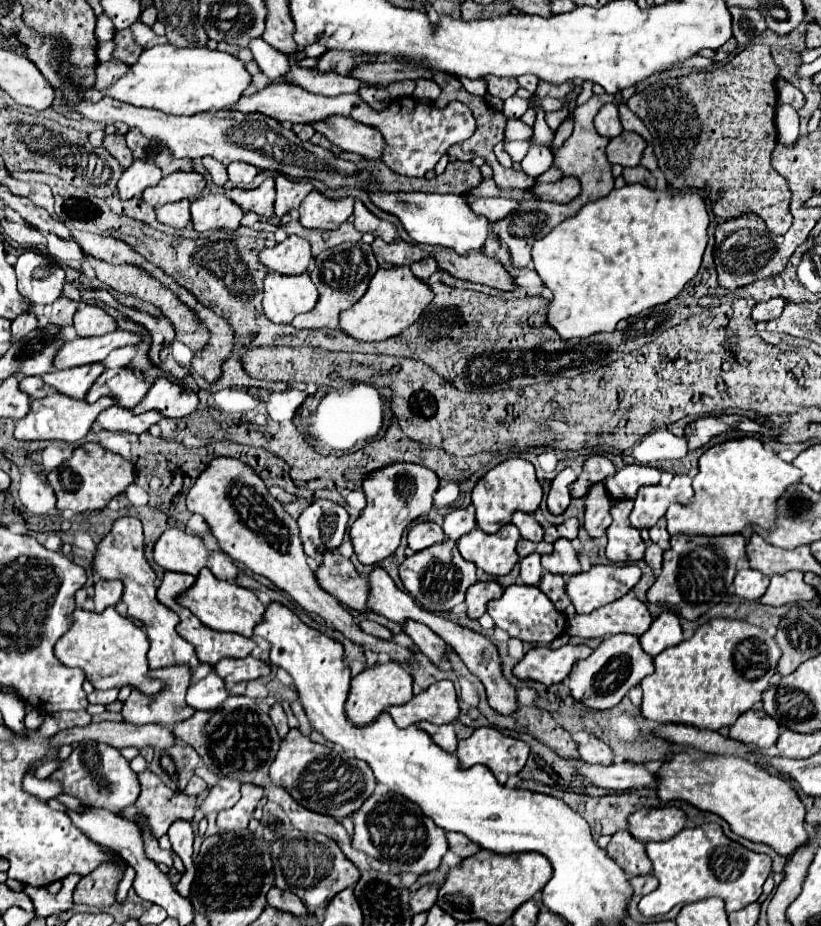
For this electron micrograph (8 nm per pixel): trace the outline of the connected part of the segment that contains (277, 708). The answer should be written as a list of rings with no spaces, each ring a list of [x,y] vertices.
[[[275,703],[275,705],[269,709],[269,717],[271,717],[273,725],[277,727],[277,731],[279,731],[281,739],[283,739],[283,737],[287,735],[287,731],[289,731],[289,725],[287,725],[287,717],[285,717],[285,713],[283,713],[283,709],[281,709],[281,703]]]

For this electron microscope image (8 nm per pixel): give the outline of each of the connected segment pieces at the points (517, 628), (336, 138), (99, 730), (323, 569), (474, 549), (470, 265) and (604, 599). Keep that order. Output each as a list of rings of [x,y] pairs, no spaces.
[[[515,583],[515,585],[507,587],[499,599],[489,601],[487,613],[493,617],[495,627],[501,627],[503,631],[507,631],[509,637],[517,637],[517,639],[529,641],[529,643],[547,645],[549,641],[559,637],[567,625],[565,613],[553,609],[549,597],[545,597],[545,593],[541,593],[541,589],[537,585],[523,585],[523,583],[517,585]]]
[[[329,117],[327,121],[317,121],[313,127],[339,149],[381,161],[385,139],[371,125],[361,125],[351,117]]]
[[[103,721],[103,723],[89,723],[87,727],[73,727],[57,733],[49,745],[71,745],[79,741],[101,741],[109,743],[117,749],[123,747],[153,747],[153,749],[169,749],[169,745],[175,745],[177,739],[173,737],[171,729],[165,725],[131,725],[131,723],[115,723],[115,721]]]
[[[325,549],[325,553],[321,553],[321,565],[315,569],[315,579],[339,603],[357,611],[369,611],[367,581],[357,573],[351,561],[339,555],[339,551]]]
[[[503,525],[497,533],[485,533],[479,527],[475,527],[469,535],[461,537],[459,553],[473,561],[479,569],[483,569],[489,575],[505,575],[513,569],[517,563],[517,545],[519,529],[511,525]]]
[[[447,249],[447,263],[439,263],[441,269],[449,271],[457,279],[483,283],[501,291],[515,291],[515,279],[509,275],[509,271],[497,261],[495,257],[487,257],[483,251],[473,251],[469,255],[453,253],[453,249]]]
[[[593,565],[585,573],[567,577],[567,595],[575,605],[577,613],[591,613],[625,593],[629,593],[641,577],[641,569],[629,565]]]

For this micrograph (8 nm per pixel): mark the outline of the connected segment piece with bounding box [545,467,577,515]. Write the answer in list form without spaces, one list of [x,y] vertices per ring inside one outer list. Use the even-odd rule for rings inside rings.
[[[565,467],[563,471],[557,473],[557,477],[551,481],[551,489],[547,493],[547,509],[555,515],[563,513],[571,501],[571,493],[569,493],[569,485],[577,479],[575,471],[571,467]]]

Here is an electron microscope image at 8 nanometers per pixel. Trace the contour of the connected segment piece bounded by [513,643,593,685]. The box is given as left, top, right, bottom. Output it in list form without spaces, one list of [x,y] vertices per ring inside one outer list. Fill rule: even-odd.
[[[563,645],[559,649],[549,647],[533,647],[525,653],[525,657],[513,667],[513,675],[519,679],[533,679],[545,685],[561,683],[575,661],[591,655],[591,647],[587,645]]]

